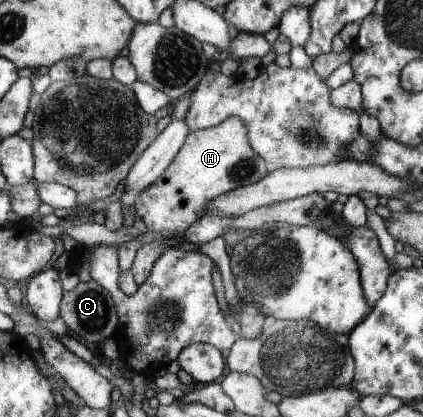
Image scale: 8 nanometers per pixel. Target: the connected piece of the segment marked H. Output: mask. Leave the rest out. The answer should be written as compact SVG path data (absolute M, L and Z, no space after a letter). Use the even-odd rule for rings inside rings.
M237 116L228 117L219 125L199 131L190 131L186 135L182 148L175 154L168 168L138 195L134 208L150 232L170 230L170 232L184 234L193 222L207 214L207 206L214 198L238 187L261 181L269 172L267 162L254 150L250 142L246 122Z

